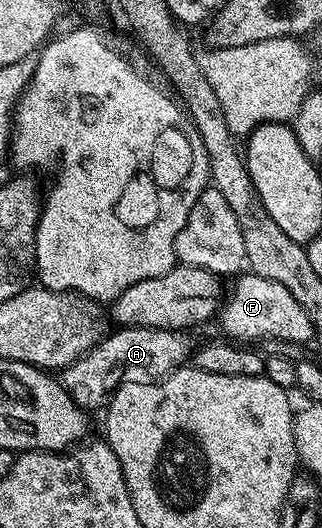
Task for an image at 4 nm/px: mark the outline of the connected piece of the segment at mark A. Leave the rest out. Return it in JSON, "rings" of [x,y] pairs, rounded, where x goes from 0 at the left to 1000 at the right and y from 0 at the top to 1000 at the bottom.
{"rings":[[[391,617],[326,631],[304,653],[280,659],[252,678],[230,680],[193,703],[193,729],[264,780],[332,771],[351,746],[385,723],[453,727],[491,723],[519,708],[559,699],[587,684],[602,648],[565,625],[494,625]]]}

